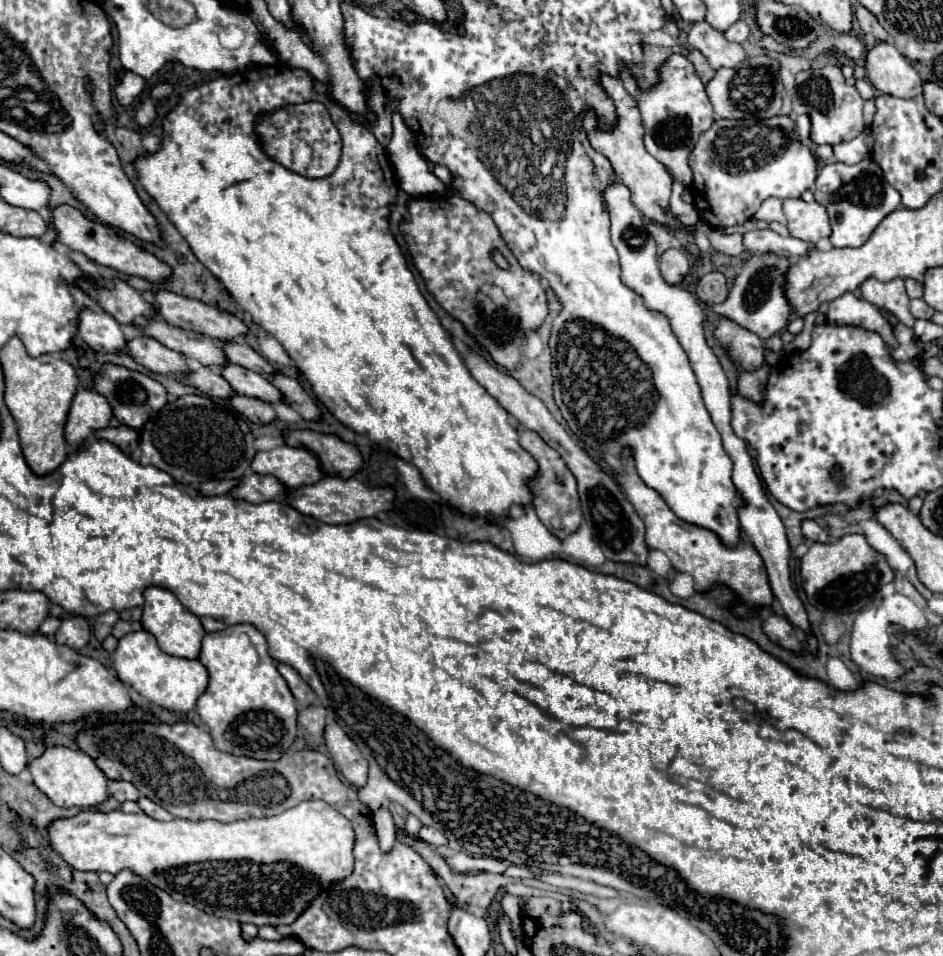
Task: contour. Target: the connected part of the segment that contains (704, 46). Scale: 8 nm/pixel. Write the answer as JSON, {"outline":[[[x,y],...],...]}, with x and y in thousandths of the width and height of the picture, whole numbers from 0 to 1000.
{"outline":[[[749,21],[734,25],[734,29],[730,33],[730,44],[751,61],[751,65],[757,73],[761,73],[766,69],[778,71],[780,67],[785,67],[791,61],[791,54],[785,46],[772,44],[768,33],[753,29],[753,25],[749,25]]]}

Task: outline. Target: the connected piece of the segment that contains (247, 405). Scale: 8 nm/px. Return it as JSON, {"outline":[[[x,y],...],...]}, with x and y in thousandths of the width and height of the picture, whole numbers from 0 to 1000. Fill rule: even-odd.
{"outline":[[[248,412],[248,414],[244,414],[242,421],[248,429],[259,433],[267,441],[282,444],[282,441],[288,441],[293,437],[288,425],[282,423],[280,418],[269,418],[269,416],[263,416],[263,414],[257,414],[257,412]]]}

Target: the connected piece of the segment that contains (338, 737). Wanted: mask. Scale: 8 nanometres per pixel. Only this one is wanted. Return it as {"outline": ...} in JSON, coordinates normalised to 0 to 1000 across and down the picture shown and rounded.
{"outline":[[[350,755],[344,762],[344,774],[356,803],[365,810],[371,820],[384,824],[390,816],[390,797],[386,795],[380,780],[363,766],[356,755]]]}

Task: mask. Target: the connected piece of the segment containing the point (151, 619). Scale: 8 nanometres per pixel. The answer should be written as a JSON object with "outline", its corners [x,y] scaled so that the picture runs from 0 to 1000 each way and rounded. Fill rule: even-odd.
{"outline":[[[168,613],[155,615],[155,619],[153,619],[153,638],[151,638],[151,655],[159,663],[163,663],[163,667],[168,669],[168,676],[176,684],[191,686],[191,688],[210,688],[212,672],[214,672],[214,665],[218,661],[212,653],[212,646],[206,644],[199,636],[195,636],[191,632],[191,628],[180,617],[168,615]]]}

